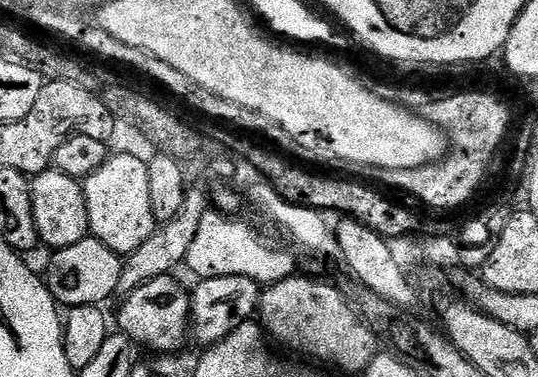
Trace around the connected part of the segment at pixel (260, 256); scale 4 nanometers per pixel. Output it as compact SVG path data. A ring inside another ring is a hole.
M207 211L196 231L196 240L188 247L185 268L195 273L195 278L207 277L243 277L257 281L259 286L269 287L285 277L295 276L294 257L290 253L281 253L270 245L265 245L254 234L254 229L233 216L217 211Z

